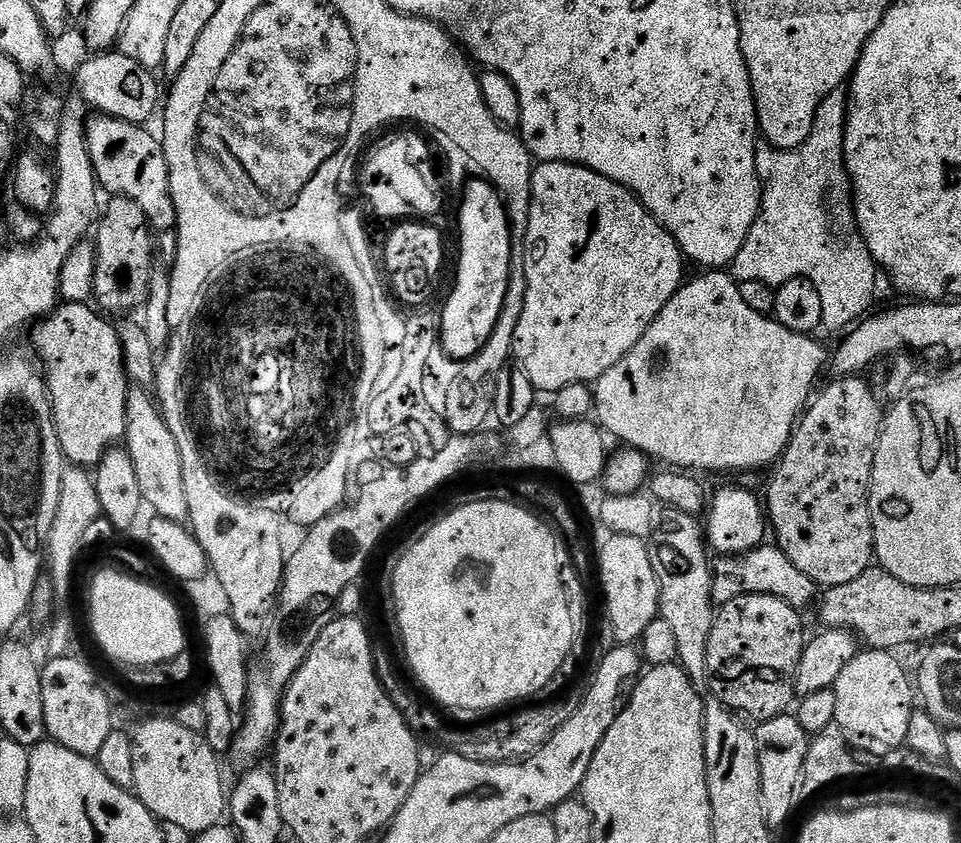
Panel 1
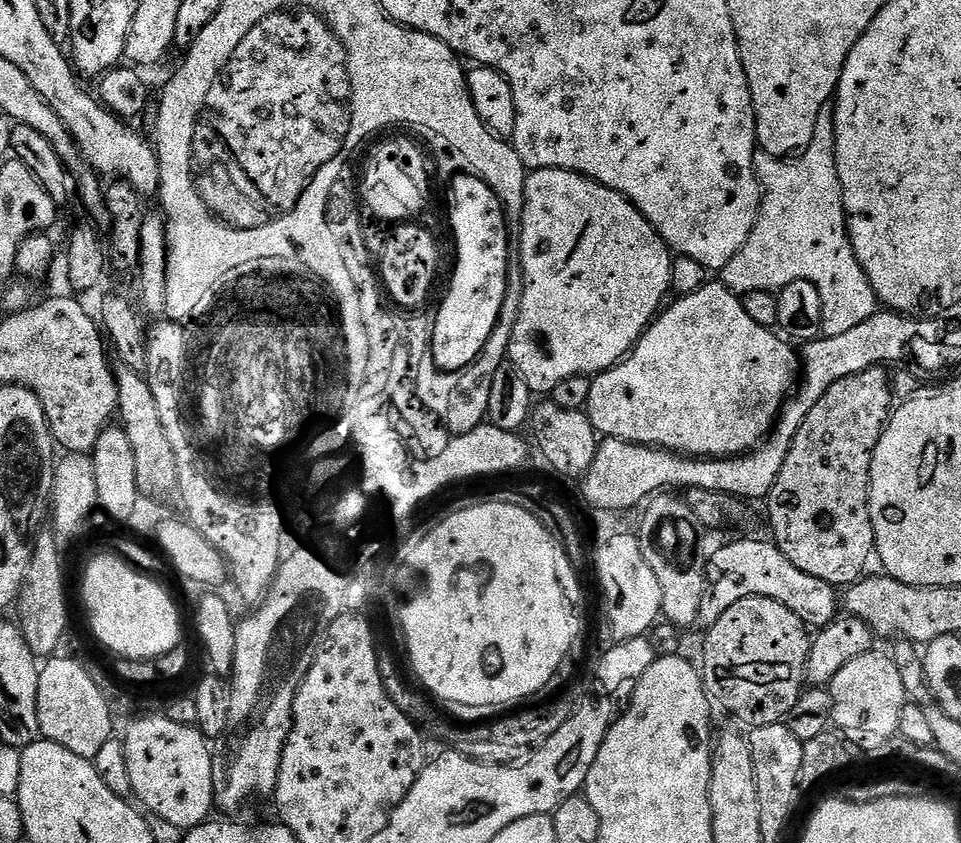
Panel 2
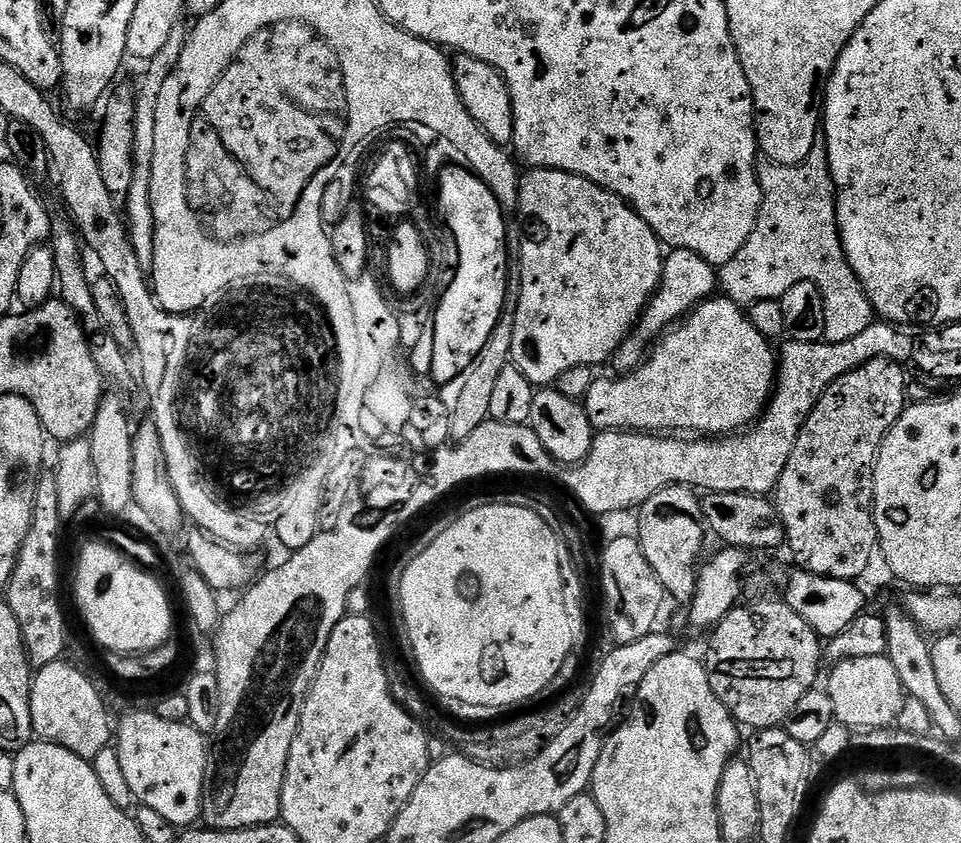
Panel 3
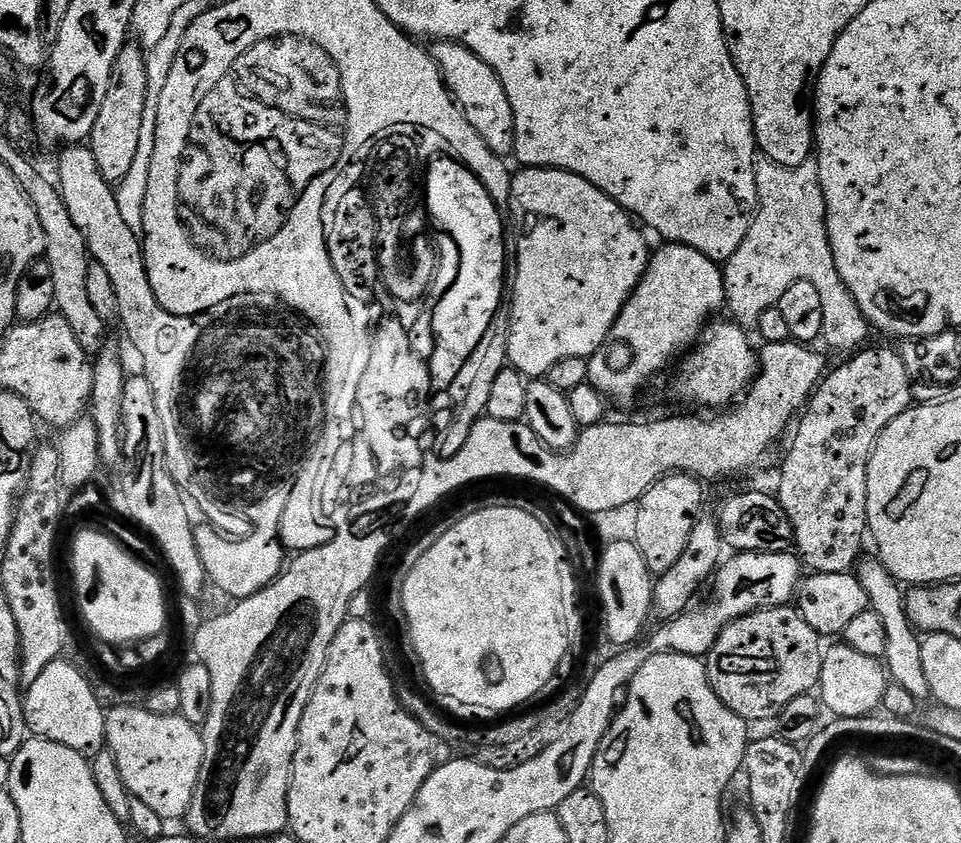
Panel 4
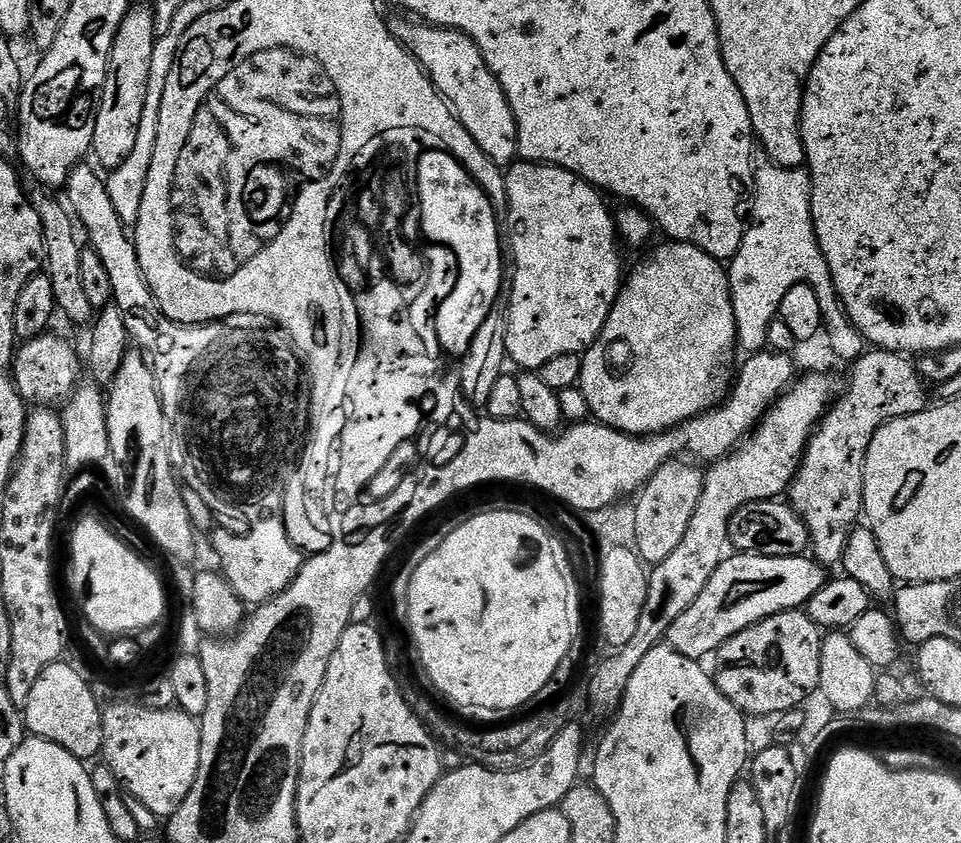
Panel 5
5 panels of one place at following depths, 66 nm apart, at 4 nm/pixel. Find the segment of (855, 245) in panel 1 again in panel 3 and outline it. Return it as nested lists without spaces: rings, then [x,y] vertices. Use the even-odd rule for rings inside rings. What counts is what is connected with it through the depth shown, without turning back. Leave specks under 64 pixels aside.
[[[817,142],[814,150],[810,150],[808,157],[798,166],[782,166],[773,160],[757,159],[756,177],[764,195],[758,222],[750,238],[746,238],[746,246],[742,246],[742,250],[738,250],[738,254],[734,254],[730,262],[719,265],[719,291],[736,304],[751,306],[759,300],[779,300],[786,294],[786,290],[790,290],[790,286],[798,286],[798,282],[814,282],[826,306],[824,340],[829,344],[846,342],[847,339],[862,334],[862,330],[866,330],[866,326],[874,322],[872,303],[862,290],[862,282],[858,282],[854,270],[849,266],[840,241],[836,217],[836,187],[823,143]]]

